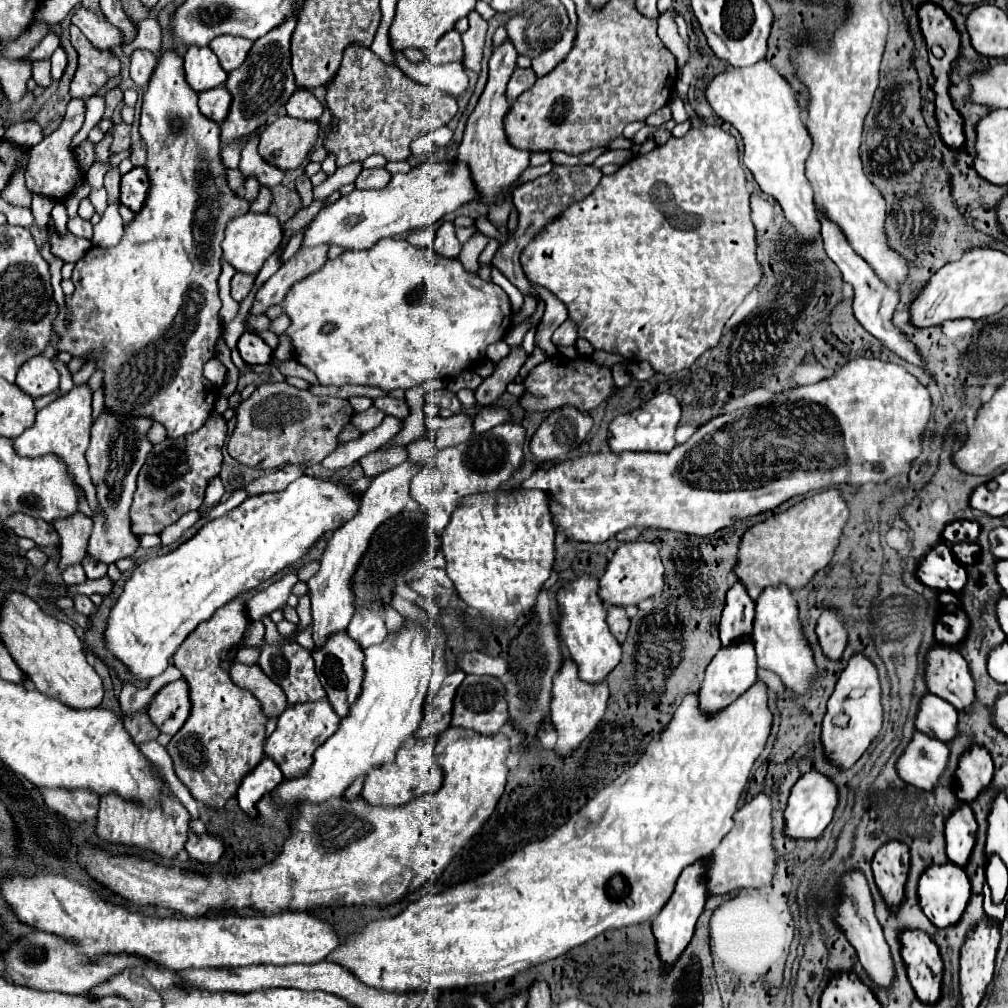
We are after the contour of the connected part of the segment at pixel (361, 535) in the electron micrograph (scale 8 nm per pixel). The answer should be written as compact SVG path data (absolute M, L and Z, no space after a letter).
M411 460L379 474L367 492L361 498L361 508L359 514L343 524L343 528L335 530L329 540L327 540L327 550L321 560L321 568L317 576L313 576L307 586L311 594L311 616L313 616L313 640L315 648L323 644L323 640L339 630L345 630L351 616L353 616L353 592L351 592L351 578L355 576L355 568L359 568L359 558L363 558L363 552L367 552L367 544L371 542L371 536L375 534L375 528L383 524L387 518L397 516L403 510L413 510L413 512L425 512L423 506L417 500L411 500L409 494L409 484L411 478L423 468L421 464L415 464Z

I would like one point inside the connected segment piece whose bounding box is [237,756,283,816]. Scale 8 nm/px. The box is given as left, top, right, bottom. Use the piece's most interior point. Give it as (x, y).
(266, 776)

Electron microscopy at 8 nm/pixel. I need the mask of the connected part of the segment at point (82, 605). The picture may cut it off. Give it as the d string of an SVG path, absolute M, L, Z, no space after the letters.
M75 594L73 596L73 602L75 602L75 610L77 612L83 612L85 616L93 616L95 614L95 604L89 600L89 596L83 596L83 594Z

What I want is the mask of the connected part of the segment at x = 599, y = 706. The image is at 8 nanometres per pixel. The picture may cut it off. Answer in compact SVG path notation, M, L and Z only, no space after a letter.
M565 658L559 672L553 676L553 692L551 692L551 720L557 728L557 744L555 750L559 754L571 754L583 738L599 724L605 714L605 704L609 698L607 682L601 680L599 684L587 684L577 674L577 664L571 658Z

